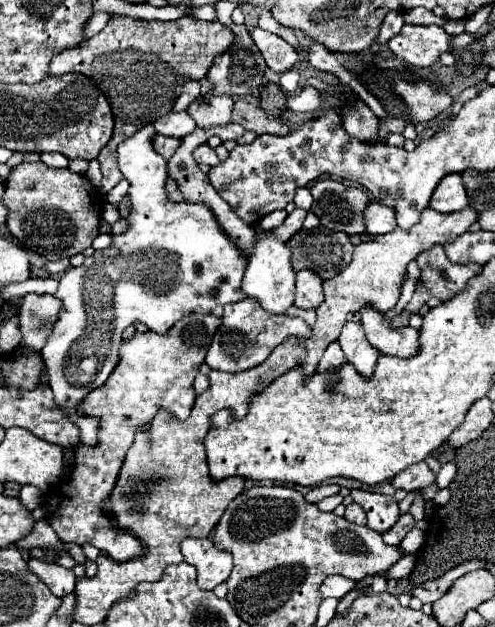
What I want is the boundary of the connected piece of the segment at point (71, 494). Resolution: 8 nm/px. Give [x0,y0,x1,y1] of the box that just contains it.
[44,315,220,563]

